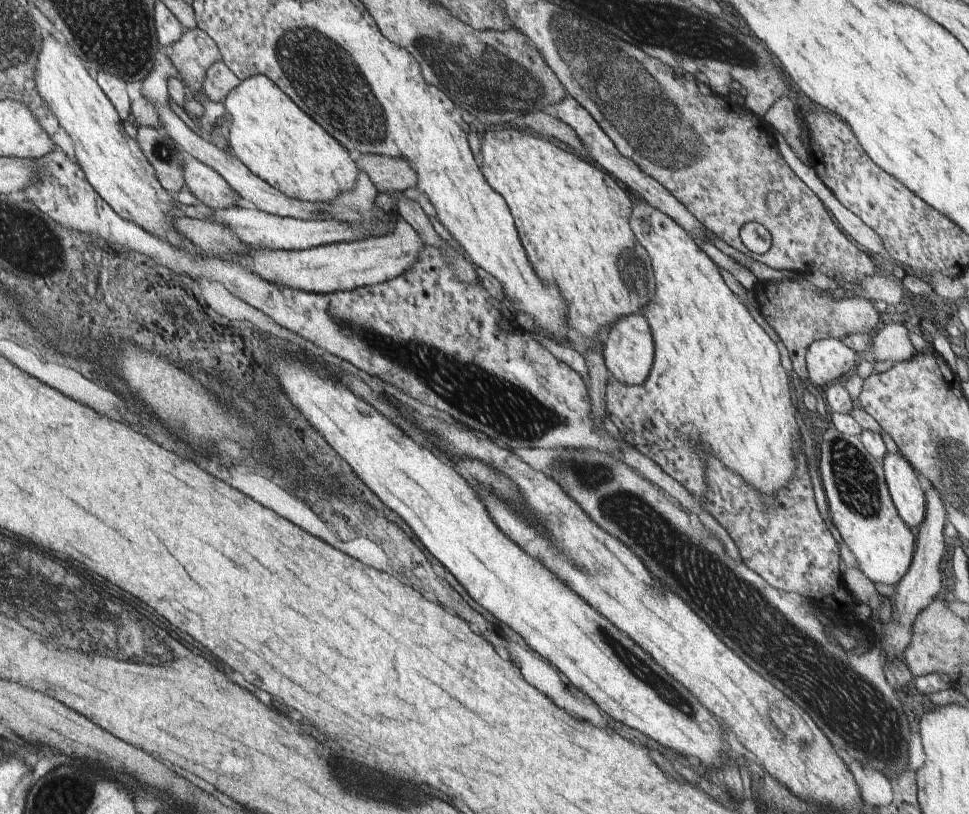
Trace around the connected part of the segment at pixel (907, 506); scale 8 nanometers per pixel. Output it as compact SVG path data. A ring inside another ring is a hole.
M898 454L884 456L884 476L890 498L898 515L911 531L916 529L926 518L926 502L922 479L914 471L914 468Z

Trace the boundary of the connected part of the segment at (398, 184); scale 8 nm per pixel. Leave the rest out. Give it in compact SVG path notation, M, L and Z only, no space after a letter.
M368 153L355 156L355 160L357 168L369 174L378 192L402 192L419 183L417 172L404 157Z

